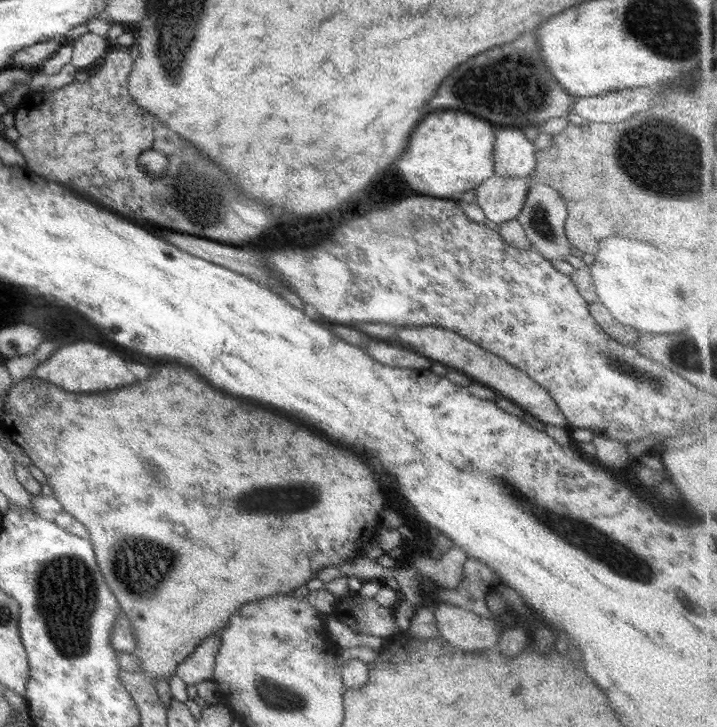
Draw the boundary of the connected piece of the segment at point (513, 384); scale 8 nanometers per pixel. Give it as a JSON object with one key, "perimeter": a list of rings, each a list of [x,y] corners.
{"perimeter":[[[436,326],[402,327],[395,337],[402,344],[408,344],[416,354],[432,360],[433,364],[442,363],[444,367],[470,377],[474,383],[487,386],[500,397],[506,398],[522,408],[526,414],[536,416],[545,425],[552,424],[552,426],[564,427],[568,424],[565,414],[559,410],[556,402],[551,398],[551,394],[543,386],[534,382],[532,378],[523,374],[518,368],[511,366],[504,359],[474,345],[456,332]]]}

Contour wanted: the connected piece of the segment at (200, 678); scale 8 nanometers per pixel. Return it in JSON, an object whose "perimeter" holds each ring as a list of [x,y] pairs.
{"perimeter":[[[218,635],[206,638],[195,651],[177,667],[177,673],[187,684],[198,684],[213,678],[216,654],[219,653],[221,639]]]}

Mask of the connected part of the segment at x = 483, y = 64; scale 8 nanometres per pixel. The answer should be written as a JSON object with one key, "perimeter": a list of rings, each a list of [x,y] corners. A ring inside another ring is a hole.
{"perimeter":[[[532,32],[520,36],[510,44],[486,50],[460,64],[452,72],[452,76],[442,82],[428,108],[446,106],[452,110],[474,114],[476,118],[488,120],[499,128],[510,126],[523,130],[525,127],[540,127],[550,118],[566,117],[572,110],[575,99],[571,94],[566,94],[564,87],[550,74],[544,58],[540,56],[536,34]]]}

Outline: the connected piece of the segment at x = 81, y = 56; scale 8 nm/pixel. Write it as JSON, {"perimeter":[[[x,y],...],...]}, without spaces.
{"perimeter":[[[90,32],[78,37],[72,45],[70,63],[79,71],[93,69],[111,47],[107,38]]]}

